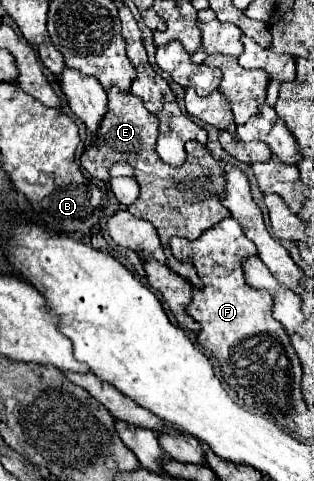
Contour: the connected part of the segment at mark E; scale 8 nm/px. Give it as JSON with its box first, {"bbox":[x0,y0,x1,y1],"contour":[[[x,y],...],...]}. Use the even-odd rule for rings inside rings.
{"bbox":[81,86,231,288],"contour":[[[117,86],[109,88],[107,96],[109,96],[109,108],[99,124],[97,138],[81,154],[81,166],[93,178],[103,180],[105,184],[109,184],[109,166],[113,162],[127,162],[133,166],[135,178],[141,188],[138,199],[131,204],[131,214],[137,218],[149,220],[155,226],[155,230],[161,238],[161,244],[165,248],[169,268],[173,272],[177,272],[179,276],[187,278],[189,282],[193,282],[197,288],[201,288],[201,280],[199,280],[195,268],[187,262],[179,262],[173,258],[173,254],[169,250],[169,238],[171,236],[199,238],[205,230],[213,228],[219,220],[225,220],[231,216],[231,212],[219,200],[219,192],[223,188],[221,186],[223,178],[217,176],[217,174],[221,174],[217,168],[217,162],[213,160],[213,156],[205,144],[193,142],[193,148],[189,146],[189,150],[187,150],[185,166],[175,170],[175,168],[163,164],[155,152],[155,140],[157,140],[157,130],[159,130],[157,116],[153,116],[149,110],[145,110],[145,104],[141,104],[141,100],[137,100],[137,96],[131,96],[131,92],[121,92]],[[187,166],[191,166],[191,168],[187,168]],[[207,168],[213,172],[213,178],[209,178],[205,174]],[[183,188],[185,188],[185,192],[183,192]],[[183,216],[187,216],[187,230],[181,230]]]}

